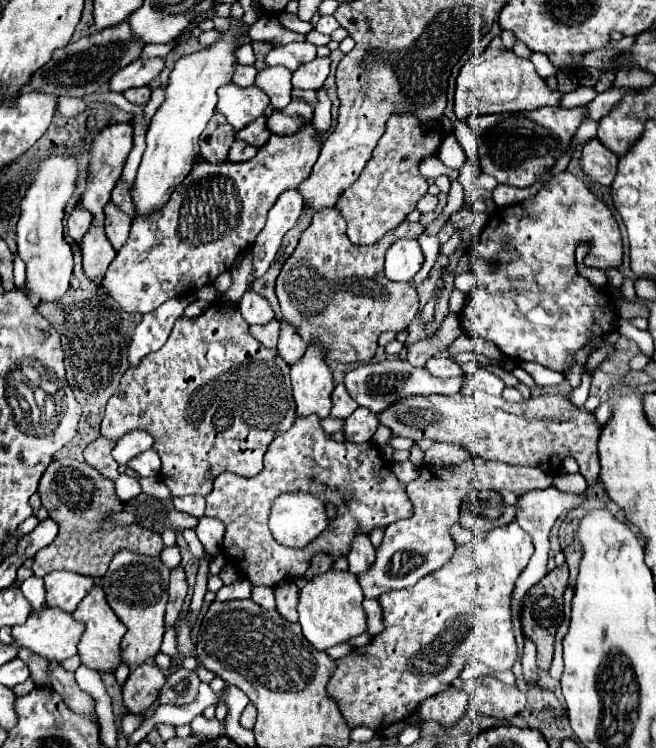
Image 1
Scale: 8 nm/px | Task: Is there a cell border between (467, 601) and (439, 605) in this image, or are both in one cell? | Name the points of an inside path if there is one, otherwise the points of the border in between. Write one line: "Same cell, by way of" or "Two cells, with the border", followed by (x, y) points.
Same cell, by way of (457, 602)

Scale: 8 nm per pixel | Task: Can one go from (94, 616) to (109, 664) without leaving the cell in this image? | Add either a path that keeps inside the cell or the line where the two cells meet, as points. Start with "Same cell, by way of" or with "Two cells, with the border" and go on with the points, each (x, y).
Same cell, by way of (109, 640)

